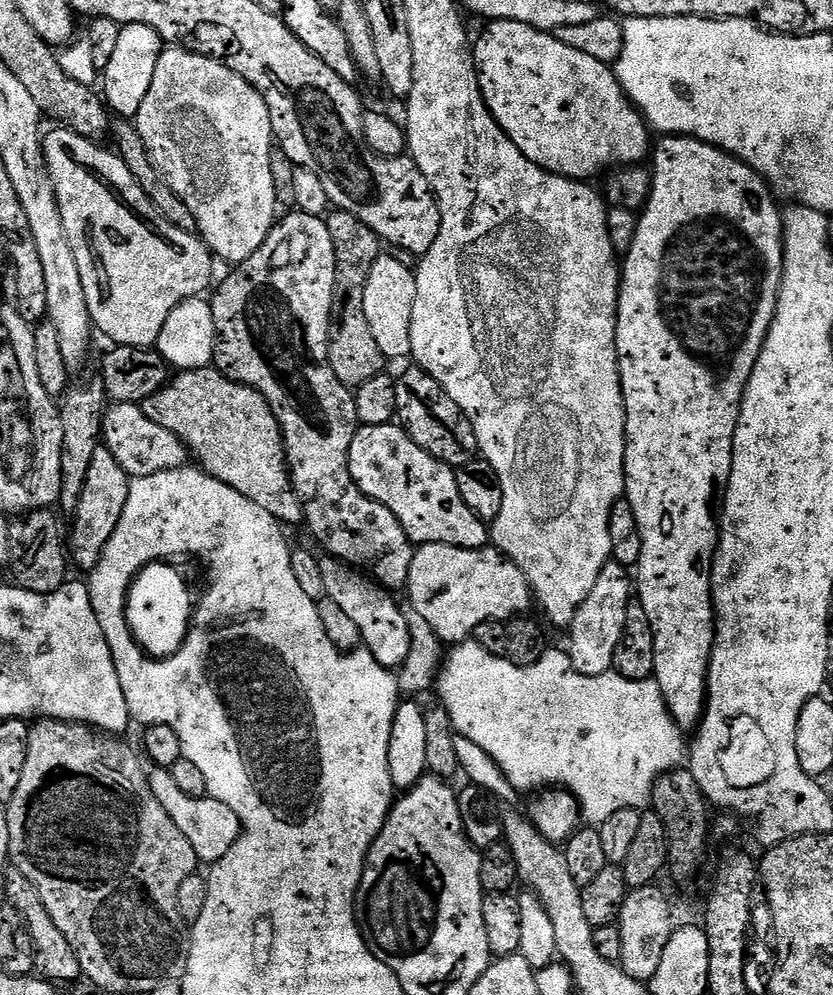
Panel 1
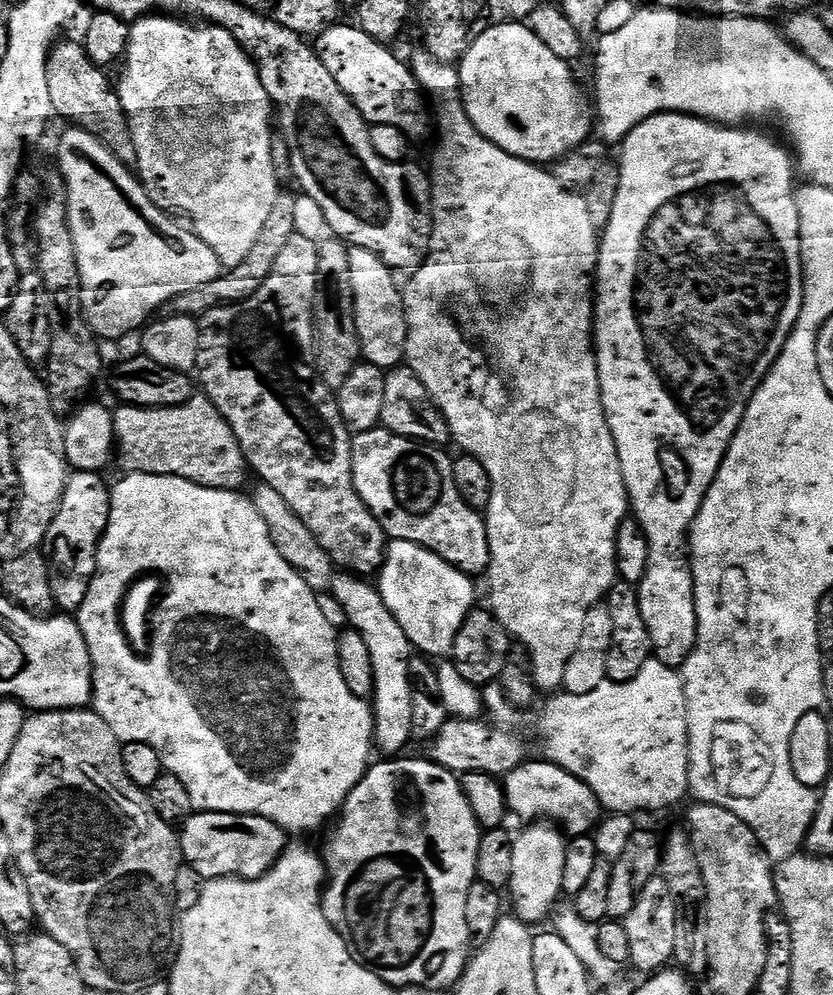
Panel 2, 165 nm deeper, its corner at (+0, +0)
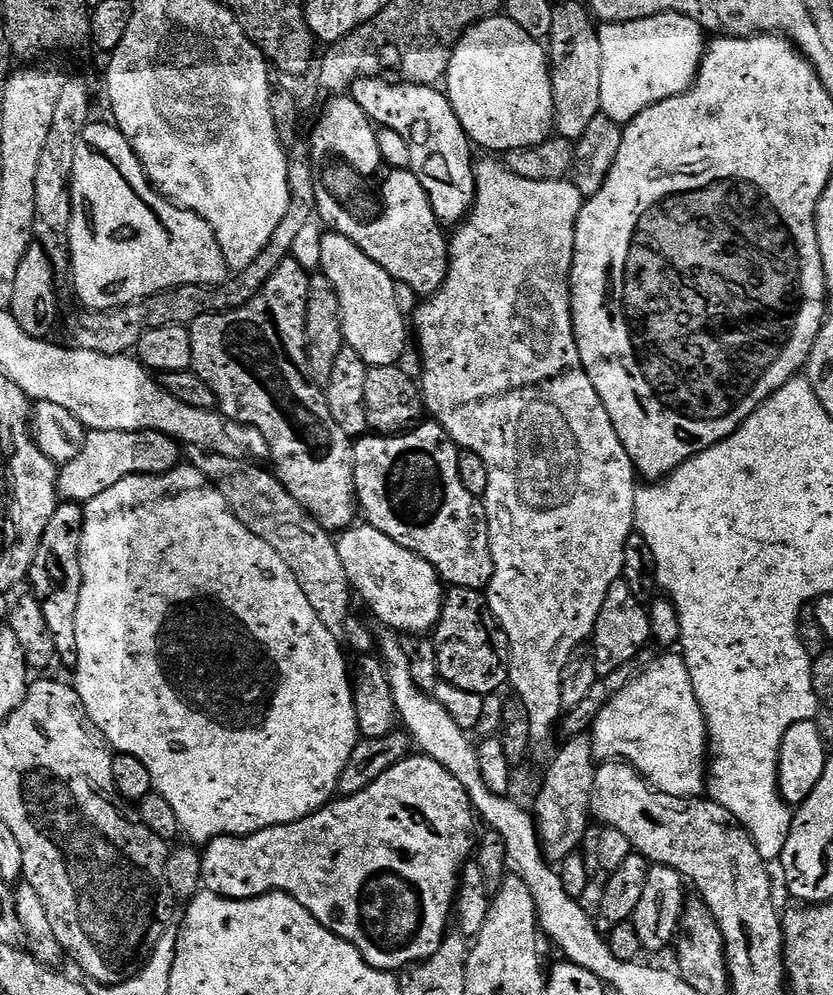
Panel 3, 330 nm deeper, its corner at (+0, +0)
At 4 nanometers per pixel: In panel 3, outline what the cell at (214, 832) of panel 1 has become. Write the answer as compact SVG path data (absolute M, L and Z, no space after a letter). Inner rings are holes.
M410 754L405 760L399 760L394 766L390 766L390 770L382 774L382 778L370 782L366 790L353 796L340 796L333 799L306 818L292 821L289 824L270 826L268 829L258 830L247 836L214 837L213 840L203 845L200 852L202 862L200 882L207 891L227 900L253 900L266 895L267 892L285 892L286 895L293 896L319 924L326 926L326 930L350 942L350 946L354 946L354 950L362 954L362 958L371 968L396 974L401 970L411 968L414 964L421 964L423 960L430 959L442 946L444 937L450 928L450 921L454 916L458 877L463 872L466 861L474 852L472 820L474 821L474 809L466 790L462 790L462 782L458 782L458 778L454 778L450 770L446 770L438 762L431 760L429 756Z

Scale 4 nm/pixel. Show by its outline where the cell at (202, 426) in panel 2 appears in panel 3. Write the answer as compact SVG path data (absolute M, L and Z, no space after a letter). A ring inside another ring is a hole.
M126 430L85 431L82 450L70 462L59 465L56 474L56 495L61 501L81 506L89 504L98 494L110 490L131 476L161 476L177 467L182 448L161 432L127 432Z

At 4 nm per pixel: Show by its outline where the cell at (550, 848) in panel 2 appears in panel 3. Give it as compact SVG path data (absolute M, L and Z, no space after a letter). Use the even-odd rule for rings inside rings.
M570 736L563 741L565 744L556 752L552 765L544 774L544 782L540 786L540 793L536 796L536 832L540 836L540 847L544 849L544 858L549 862L563 862L567 856L574 854L583 845L585 836L589 835L588 820L592 816L592 791L594 790L594 774L598 761L592 749L592 737Z

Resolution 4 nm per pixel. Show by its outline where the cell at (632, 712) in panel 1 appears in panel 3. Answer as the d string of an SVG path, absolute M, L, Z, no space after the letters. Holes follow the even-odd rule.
M661 655L598 714L590 729L592 749L597 761L622 760L637 768L657 792L700 798L706 792L708 727L683 655L668 655Z

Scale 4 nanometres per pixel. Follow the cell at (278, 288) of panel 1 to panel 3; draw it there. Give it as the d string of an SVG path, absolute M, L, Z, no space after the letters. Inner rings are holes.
M289 258L281 262L278 266L278 270L274 270L274 274L270 274L266 286L262 286L262 290L258 290L256 297L250 302L246 302L246 306L242 306L238 310L230 310L229 312L215 312L214 314L199 316L188 328L188 333L190 334L190 350L192 351L191 369L198 374L198 378L202 378L202 382L206 382L206 386L210 386L210 390L214 390L216 406L222 415L226 418L230 418L234 422L245 424L254 430L258 430L258 434L262 434L262 438L266 438L266 442L268 443L267 459L269 461L272 460L272 464L270 463L271 471L280 479L285 490L287 490L327 532L339 534L343 532L344 529L353 527L358 520L358 501L356 499L356 483L354 482L354 462L352 461L354 440L353 437L348 436L339 428L338 422L334 422L334 418L330 418L330 406L326 406L324 389L321 385L313 382L312 375L310 374L310 366L308 365L308 343L306 342L306 302L308 301L309 279L309 269L303 268L297 260Z

